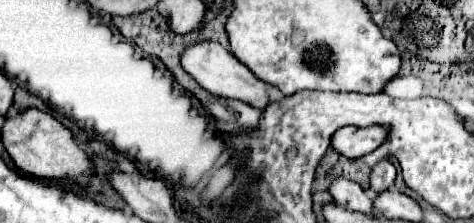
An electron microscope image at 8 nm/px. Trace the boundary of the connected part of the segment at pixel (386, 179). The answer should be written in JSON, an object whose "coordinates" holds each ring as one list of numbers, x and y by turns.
{"coordinates":[[384,159,380,161,374,169,372,169,372,175,370,175,370,189,374,193,380,193,380,191,388,191,392,185,394,185,394,179,396,179,396,169,394,165]]}

